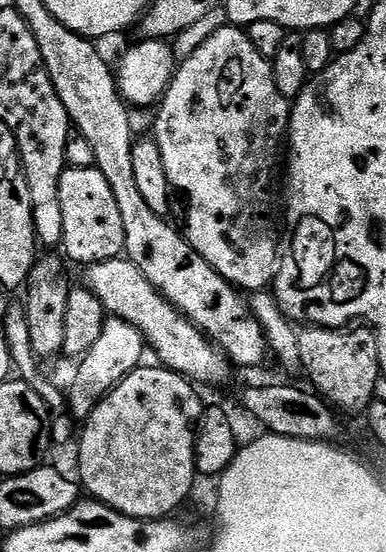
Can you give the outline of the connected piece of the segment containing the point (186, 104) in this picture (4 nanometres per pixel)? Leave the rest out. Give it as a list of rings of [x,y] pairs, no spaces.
[[[224,26],[218,28],[215,33],[209,38],[205,38],[205,42],[201,42],[201,46],[197,46],[197,50],[193,50],[193,54],[189,54],[189,58],[182,61],[175,69],[175,75],[171,77],[171,85],[167,87],[166,92],[163,93],[163,99],[158,105],[159,117],[155,120],[155,133],[153,139],[155,144],[161,150],[161,162],[165,162],[165,174],[167,181],[170,182],[172,189],[176,193],[184,192],[187,195],[187,200],[191,205],[187,208],[187,228],[185,227],[185,235],[189,243],[193,246],[193,250],[197,250],[197,254],[201,254],[201,258],[205,258],[205,262],[209,262],[209,266],[213,266],[213,270],[217,270],[217,274],[221,274],[230,284],[235,285],[236,288],[242,290],[244,293],[250,294],[253,292],[262,292],[272,287],[275,274],[281,267],[281,259],[279,260],[279,224],[281,228],[281,220],[275,217],[275,187],[280,187],[281,184],[281,160],[279,164],[279,151],[284,151],[285,137],[287,135],[287,124],[291,121],[291,104],[283,95],[277,90],[277,82],[273,78],[273,70],[271,69],[271,61],[266,60],[261,54],[257,54],[257,50],[253,50],[253,42],[249,42],[246,31],[239,26]]]

